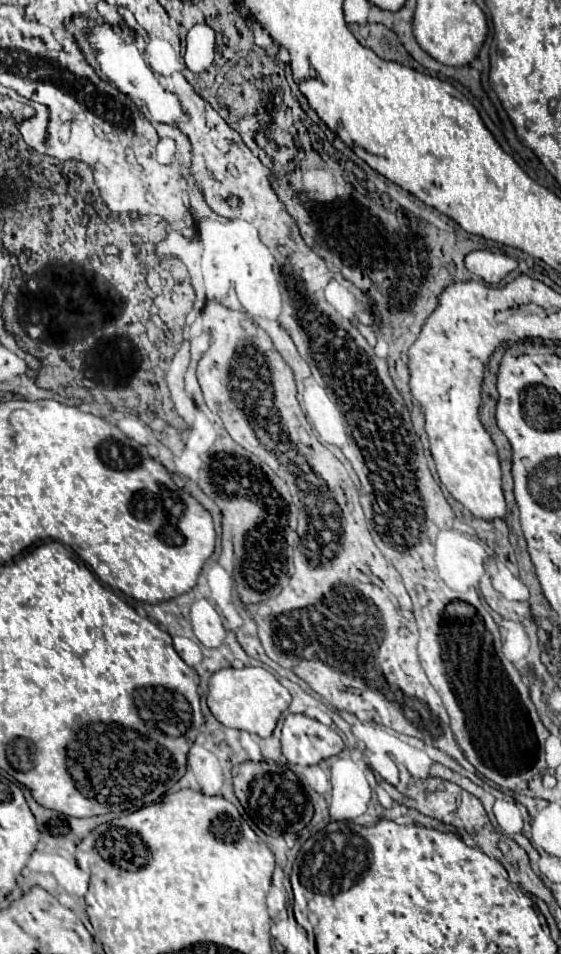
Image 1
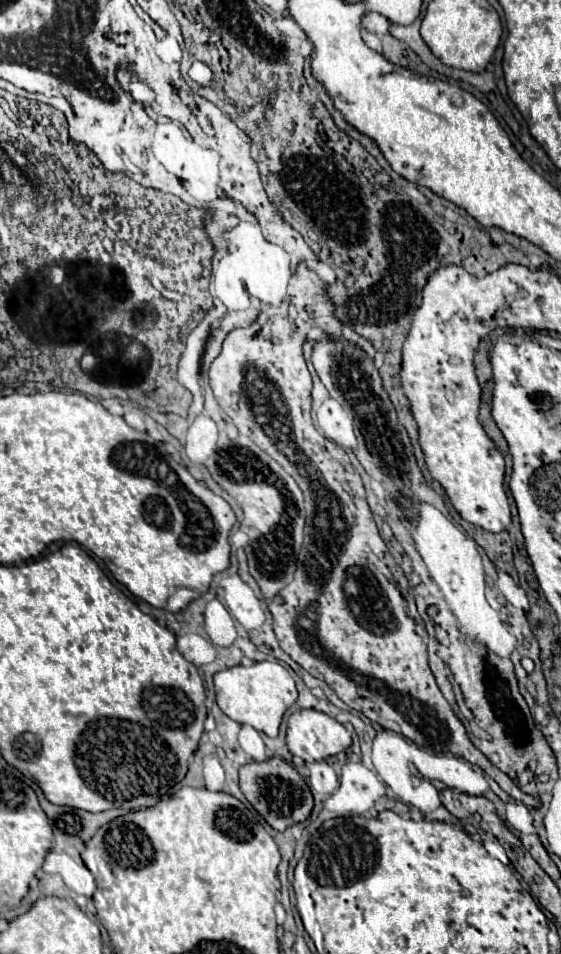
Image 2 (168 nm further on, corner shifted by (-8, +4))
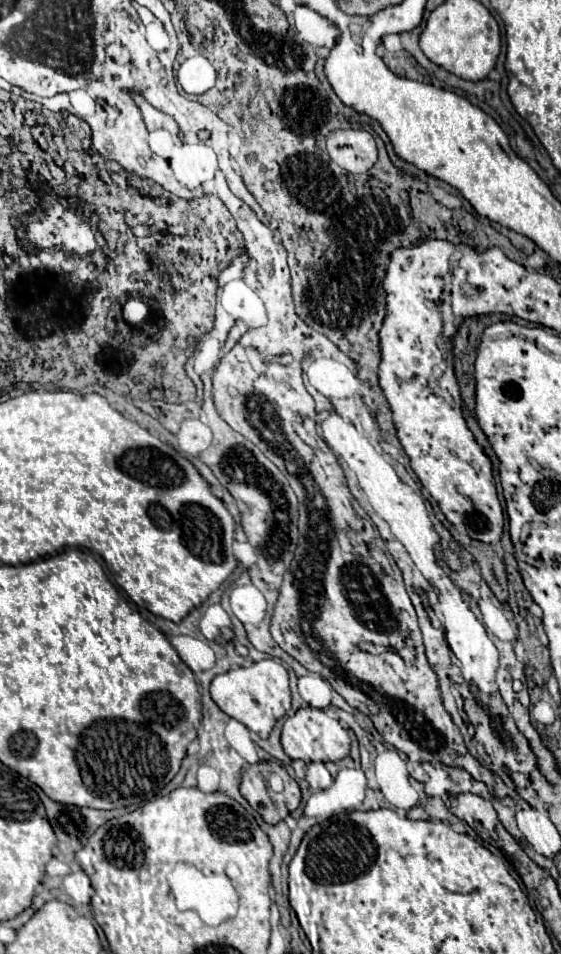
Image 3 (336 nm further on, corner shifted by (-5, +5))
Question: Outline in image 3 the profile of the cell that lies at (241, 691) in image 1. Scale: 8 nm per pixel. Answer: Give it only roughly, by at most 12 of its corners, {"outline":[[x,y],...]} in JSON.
{"outline":[[273,659],[211,681],[223,713],[267,739],[291,709],[289,673]]}

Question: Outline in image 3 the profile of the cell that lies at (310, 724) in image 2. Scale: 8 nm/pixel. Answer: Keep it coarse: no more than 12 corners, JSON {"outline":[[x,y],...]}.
{"outline":[[305,707],[283,723],[291,759],[347,757],[351,739],[335,717]]}

